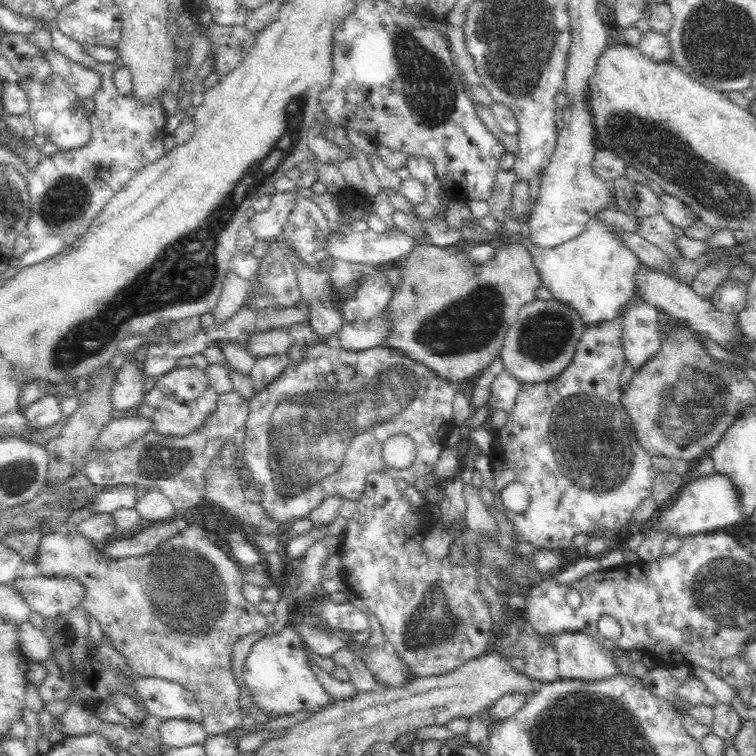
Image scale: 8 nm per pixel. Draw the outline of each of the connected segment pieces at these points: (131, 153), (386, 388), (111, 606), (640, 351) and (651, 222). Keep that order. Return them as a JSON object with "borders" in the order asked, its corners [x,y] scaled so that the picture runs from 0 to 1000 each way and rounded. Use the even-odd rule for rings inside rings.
{"borders":[[[[77,37],[67,40],[67,50],[74,66],[83,69],[93,79],[107,85],[124,97],[130,97],[132,108],[130,108],[127,119],[119,124],[119,131],[123,135],[122,148],[116,151],[120,184],[107,197],[91,202],[78,200],[70,205],[58,205],[46,222],[46,228],[41,230],[37,238],[37,250],[41,258],[41,288],[37,294],[34,310],[40,316],[40,327],[29,339],[13,336],[11,352],[16,356],[29,356],[62,344],[86,331],[108,310],[115,308],[122,291],[135,279],[148,258],[159,251],[183,225],[206,214],[212,206],[218,205],[216,184],[224,176],[218,169],[220,156],[217,156],[212,136],[185,143],[185,138],[175,127],[165,128],[156,124],[151,110],[148,110],[148,97],[153,91],[149,82],[127,81],[126,74],[119,74],[114,69],[112,60],[93,50]]],[[[434,448],[406,458],[403,478],[397,481],[386,480],[381,483],[376,488],[376,492],[347,519],[343,519],[328,536],[329,545],[324,558],[321,595],[317,601],[317,611],[320,611],[320,619],[328,623],[332,642],[335,642],[340,649],[344,649],[344,663],[339,665],[339,668],[344,671],[344,679],[349,679],[349,689],[369,693],[382,687],[390,688],[403,685],[410,675],[426,665],[426,661],[433,657],[444,656],[454,663],[474,663],[481,655],[487,630],[492,626],[511,626],[521,634],[521,638],[534,635],[538,643],[548,643],[553,632],[561,632],[563,627],[571,623],[571,614],[577,611],[582,598],[585,598],[585,594],[590,590],[591,577],[601,565],[598,558],[598,524],[601,524],[601,513],[601,509],[587,504],[587,501],[582,500],[573,489],[569,489],[556,479],[534,472],[526,463],[496,459],[491,463],[460,464],[446,458],[444,452],[440,452],[440,450]],[[458,483],[463,483],[468,487],[468,499],[460,499],[456,491]],[[525,574],[540,575],[548,583],[550,597],[549,606],[540,619],[532,622],[513,622],[505,606],[507,587],[515,577]]],[[[266,690],[253,693],[241,705],[218,714],[209,721],[206,728],[180,737],[157,738],[156,741],[143,742],[135,737],[127,737],[124,734],[124,725],[115,712],[111,712],[106,705],[95,704],[91,709],[83,708],[78,704],[69,704],[66,706],[57,706],[48,720],[48,728],[42,730],[33,743],[45,745],[45,751],[60,763],[82,765],[86,761],[93,761],[101,765],[107,771],[107,788],[103,791],[103,802],[111,806],[114,810],[120,811],[134,825],[134,832],[142,835],[142,839],[147,839],[147,845],[152,851],[152,856],[156,860],[161,860],[168,868],[169,876],[173,877],[173,882],[188,896],[217,897],[218,899],[238,905],[242,910],[246,910],[253,915],[259,927],[263,930],[265,937],[269,937],[270,942],[270,960],[269,966],[274,974],[292,972],[307,964],[331,966],[337,955],[347,958],[354,954],[337,934],[332,939],[329,948],[323,947],[319,943],[319,934],[315,929],[316,909],[311,903],[311,894],[307,892],[304,866],[307,865],[308,852],[319,843],[331,836],[348,835],[360,837],[361,827],[358,817],[353,817],[347,813],[337,800],[331,795],[327,795],[319,786],[319,771],[323,769],[317,763],[317,755],[313,742],[307,741],[291,722],[286,721],[286,717],[280,713],[280,708],[272,700],[271,694]]],[[[837,394],[820,423],[820,459],[836,497],[873,464],[870,414],[872,409]]],[[[873,282],[841,288],[841,310],[873,327],[881,339],[886,341],[899,340],[892,328],[882,325],[892,310],[888,295]]]]}

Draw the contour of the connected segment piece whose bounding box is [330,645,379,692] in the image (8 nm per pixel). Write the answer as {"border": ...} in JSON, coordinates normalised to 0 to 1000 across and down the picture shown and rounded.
{"border":[[[460,856],[444,857],[437,868],[444,878],[460,886],[463,901],[475,915],[492,915],[501,910],[501,902],[495,890],[484,881],[476,866],[466,862]]]}

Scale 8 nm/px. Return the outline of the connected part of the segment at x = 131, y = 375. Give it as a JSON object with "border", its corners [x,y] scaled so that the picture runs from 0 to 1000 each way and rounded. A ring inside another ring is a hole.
{"border":[[[179,481],[164,483],[157,489],[156,505],[147,519],[147,536],[151,545],[169,548],[175,540],[180,540],[189,530],[189,509],[185,491]]]}

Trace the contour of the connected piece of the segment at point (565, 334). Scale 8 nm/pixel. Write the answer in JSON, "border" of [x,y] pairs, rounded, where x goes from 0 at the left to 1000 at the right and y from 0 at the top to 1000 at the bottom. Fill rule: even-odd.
{"border":[[[709,396],[687,410],[683,426],[672,434],[660,467],[667,492],[689,509],[733,500],[757,478],[772,433],[762,414],[738,398]]]}

